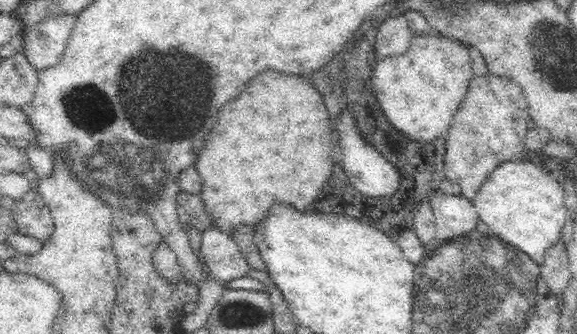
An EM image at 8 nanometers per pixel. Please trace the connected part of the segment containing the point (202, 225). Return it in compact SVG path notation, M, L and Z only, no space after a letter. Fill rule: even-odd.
M181 192L178 195L177 215L179 228L187 235L193 229L201 234L211 228L220 229L218 227L218 217L215 217L206 208L206 201L203 199L202 194Z

